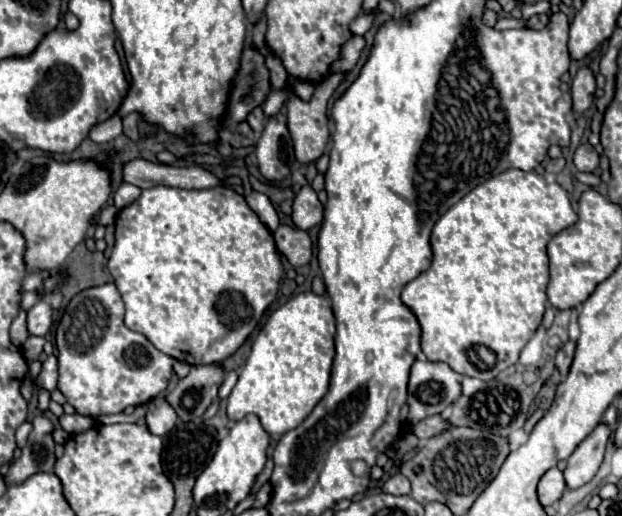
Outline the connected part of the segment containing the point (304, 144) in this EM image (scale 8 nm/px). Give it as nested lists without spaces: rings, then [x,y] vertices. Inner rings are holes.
[[[330,74],[326,80],[322,80],[312,98],[310,100],[302,100],[298,96],[290,96],[288,104],[286,104],[286,122],[288,122],[288,130],[292,134],[292,142],[294,142],[294,152],[296,152],[296,160],[300,164],[310,164],[310,162],[316,162],[324,152],[326,152],[326,146],[328,146],[328,136],[330,136],[330,130],[328,130],[328,120],[326,120],[326,104],[328,104],[328,98],[332,96],[332,92],[336,90],[336,86],[340,84],[344,76],[342,74]]]

